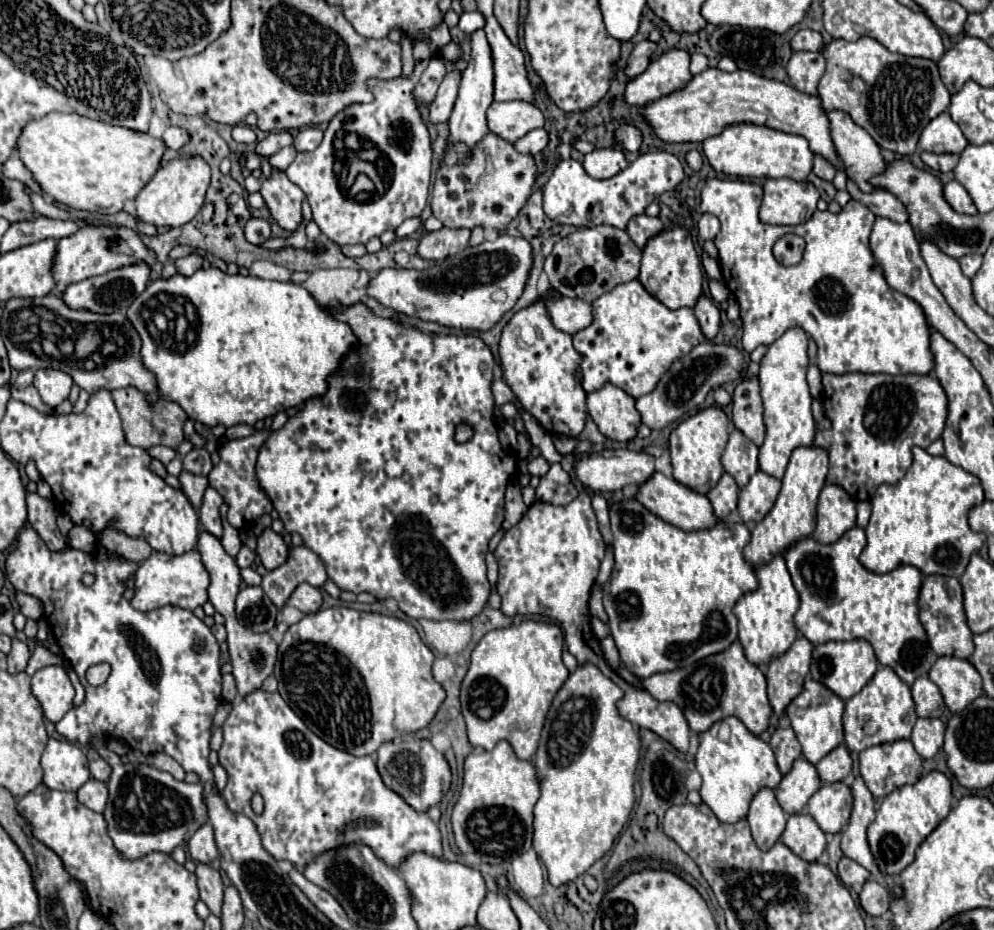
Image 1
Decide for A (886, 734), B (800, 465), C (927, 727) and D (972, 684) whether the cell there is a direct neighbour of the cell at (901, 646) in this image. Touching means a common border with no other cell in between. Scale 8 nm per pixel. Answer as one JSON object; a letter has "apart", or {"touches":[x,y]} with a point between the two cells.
{"A":{"touches":[896,674]},"B":{"touches":[795,541]},"C":"apart","D":{"touches":[931,666]}}

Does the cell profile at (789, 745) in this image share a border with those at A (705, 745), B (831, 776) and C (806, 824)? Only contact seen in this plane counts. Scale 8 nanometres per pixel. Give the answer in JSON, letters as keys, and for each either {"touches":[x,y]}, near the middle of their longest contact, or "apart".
{"A":{"touches":[775,759]},"B":"apart","C":"apart"}

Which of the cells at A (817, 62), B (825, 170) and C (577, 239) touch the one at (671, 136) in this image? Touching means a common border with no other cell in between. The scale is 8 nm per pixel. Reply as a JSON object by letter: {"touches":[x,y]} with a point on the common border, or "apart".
{"A":{"touches":[801,92]},"B":{"touches":[826,160]},"C":"apart"}

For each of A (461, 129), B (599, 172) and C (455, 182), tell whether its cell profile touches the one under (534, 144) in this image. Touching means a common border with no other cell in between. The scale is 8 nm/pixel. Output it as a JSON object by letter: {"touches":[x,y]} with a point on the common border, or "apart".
{"A":"apart","B":"apart","C":{"touches":[522,152]}}

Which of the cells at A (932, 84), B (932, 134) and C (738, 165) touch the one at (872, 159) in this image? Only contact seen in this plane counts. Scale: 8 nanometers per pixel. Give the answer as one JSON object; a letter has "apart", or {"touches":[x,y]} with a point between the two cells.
{"A":{"touches":[857,124]},"B":"apart","C":"apart"}

